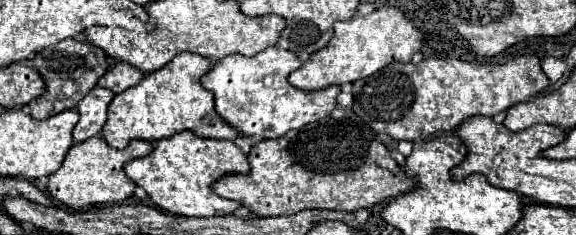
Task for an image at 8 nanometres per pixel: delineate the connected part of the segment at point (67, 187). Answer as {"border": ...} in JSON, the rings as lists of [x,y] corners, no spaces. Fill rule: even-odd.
{"border":[[[93,136],[81,144],[73,144],[61,168],[49,176],[47,190],[57,202],[65,204],[71,210],[87,210],[93,206],[123,202],[135,190],[135,182],[127,178],[127,174],[123,172],[123,164],[133,158],[147,156],[151,148],[153,148],[151,142],[135,140],[135,142],[129,142],[129,146],[123,150],[111,150],[101,136]]]}

